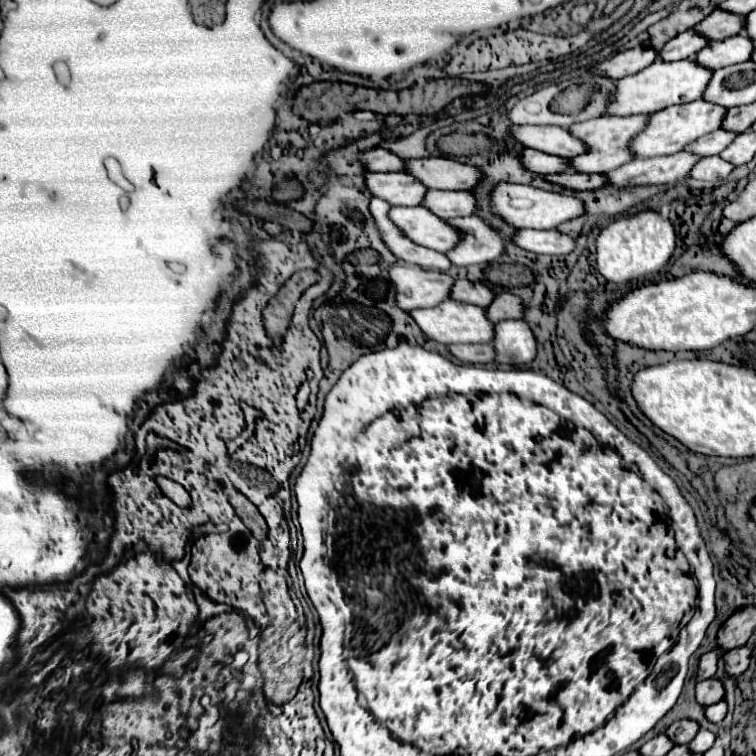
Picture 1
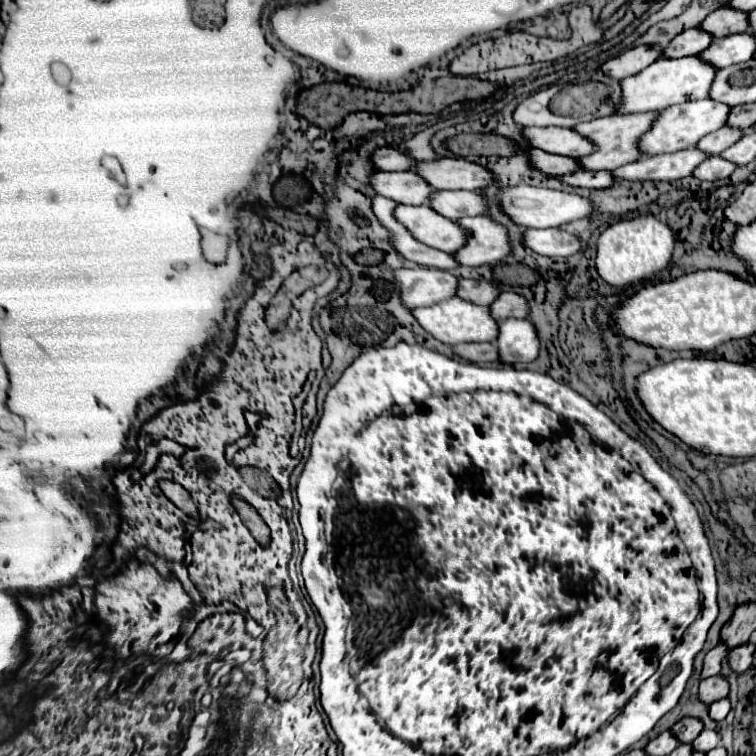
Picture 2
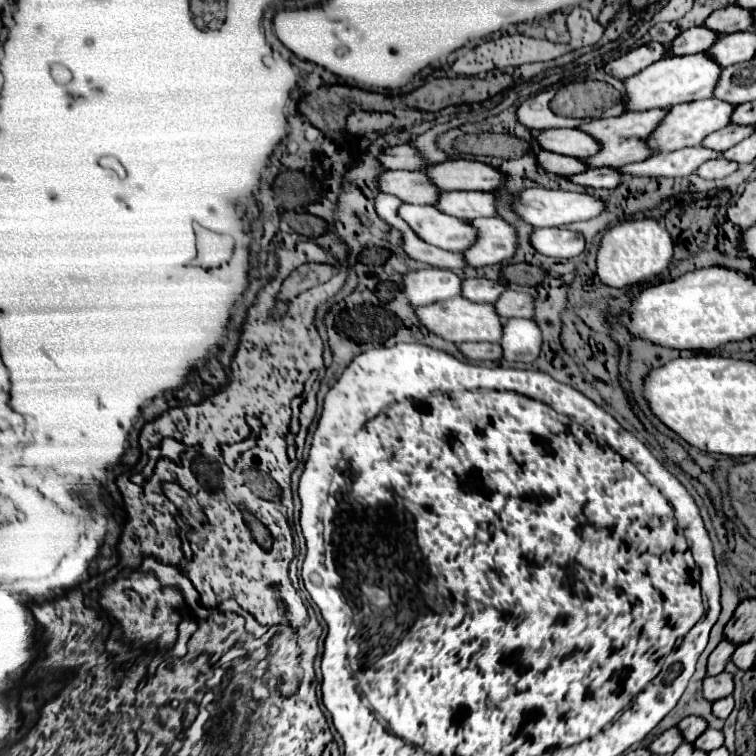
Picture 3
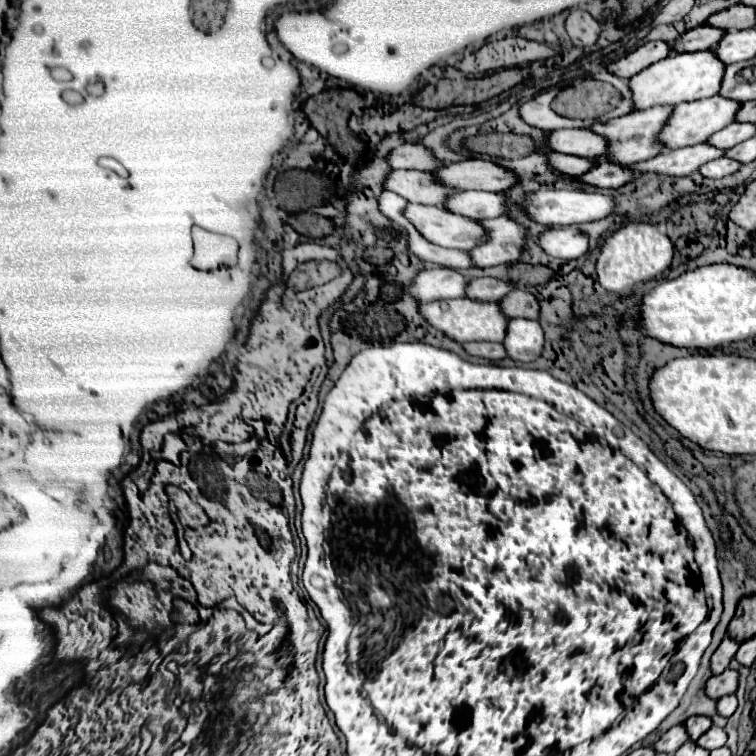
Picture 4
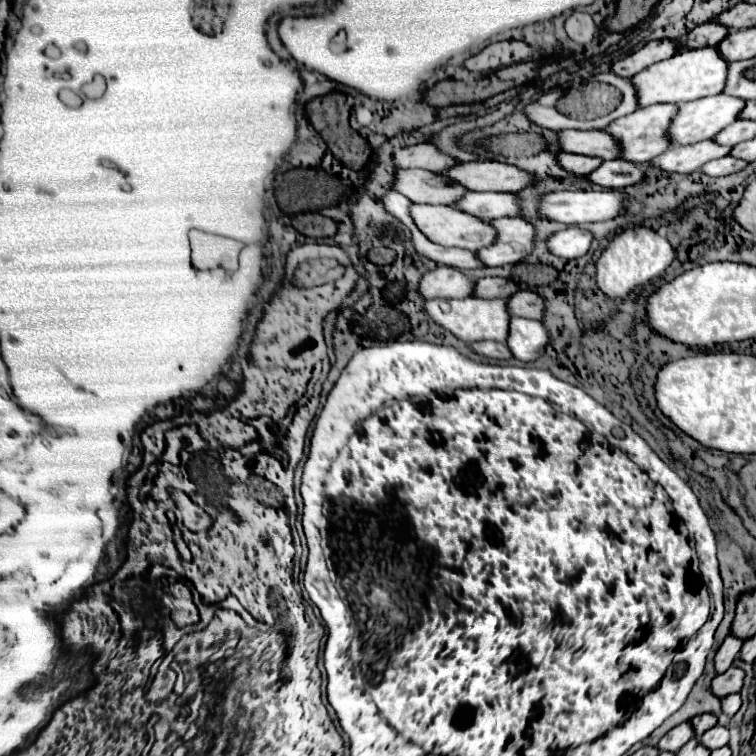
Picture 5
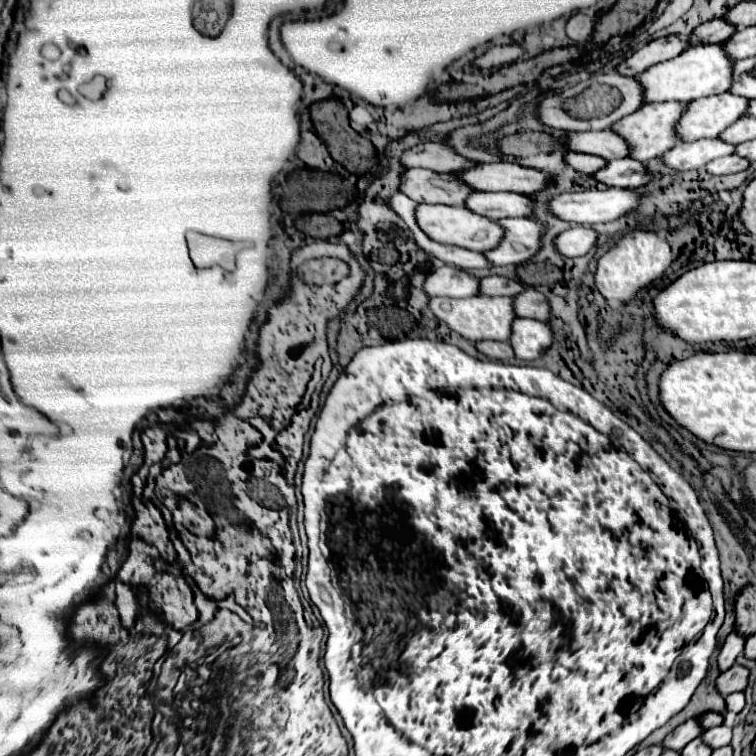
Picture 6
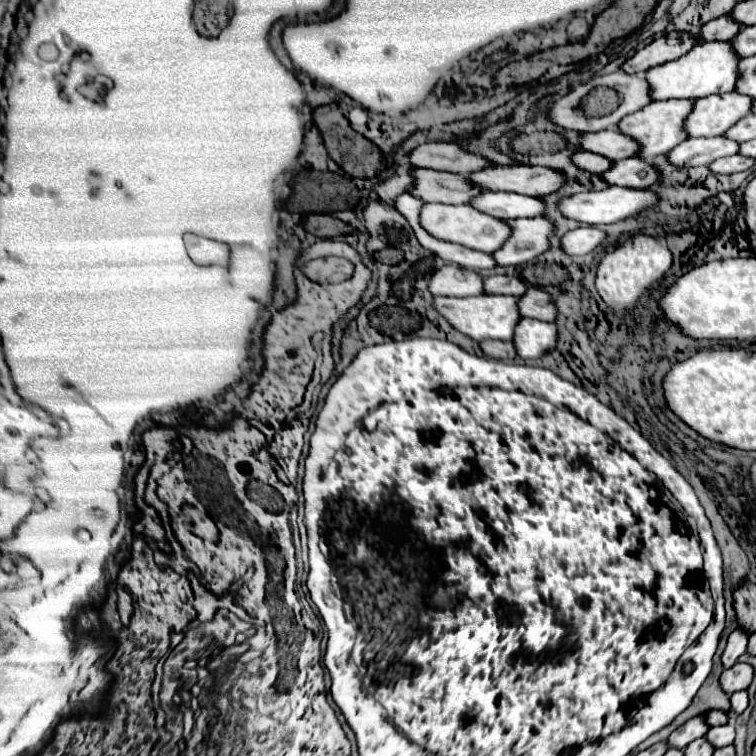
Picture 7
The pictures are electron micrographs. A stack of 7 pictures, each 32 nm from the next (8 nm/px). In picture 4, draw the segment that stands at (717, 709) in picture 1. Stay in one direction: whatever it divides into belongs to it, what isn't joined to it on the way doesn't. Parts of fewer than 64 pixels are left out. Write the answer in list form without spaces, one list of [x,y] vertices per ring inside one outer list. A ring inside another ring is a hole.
[[[730,694],[730,696],[724,696],[724,698],[720,698],[718,700],[718,714],[722,714],[722,716],[732,716],[734,712],[736,712],[736,708],[738,708],[738,698],[736,698],[736,694]]]

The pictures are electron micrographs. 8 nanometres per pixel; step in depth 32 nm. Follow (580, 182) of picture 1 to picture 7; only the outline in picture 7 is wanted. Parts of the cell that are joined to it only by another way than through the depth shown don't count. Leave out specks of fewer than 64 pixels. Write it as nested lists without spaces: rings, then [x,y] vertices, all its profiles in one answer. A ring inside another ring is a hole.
[[[626,158],[616,162],[608,172],[602,174],[608,184],[616,186],[634,186],[634,188],[644,188],[652,186],[656,176],[660,176],[660,170],[648,164],[646,160],[640,158]]]

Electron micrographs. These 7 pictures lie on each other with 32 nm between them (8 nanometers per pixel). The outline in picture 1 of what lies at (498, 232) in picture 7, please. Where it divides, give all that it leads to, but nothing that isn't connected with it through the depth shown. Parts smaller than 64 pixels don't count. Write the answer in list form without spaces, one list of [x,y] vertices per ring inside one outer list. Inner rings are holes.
[[[396,206],[390,212],[392,222],[404,230],[404,234],[416,244],[434,248],[438,252],[448,252],[460,240],[460,232],[452,232],[452,226],[444,218],[428,212],[422,206]]]

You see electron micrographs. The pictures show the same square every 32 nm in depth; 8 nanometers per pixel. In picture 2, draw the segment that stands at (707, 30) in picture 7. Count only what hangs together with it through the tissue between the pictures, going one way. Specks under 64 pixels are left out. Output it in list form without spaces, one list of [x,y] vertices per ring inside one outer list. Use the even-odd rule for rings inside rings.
[[[690,28],[678,34],[666,48],[664,56],[666,58],[684,58],[684,56],[696,56],[704,52],[712,44],[712,34],[704,32],[702,28]]]

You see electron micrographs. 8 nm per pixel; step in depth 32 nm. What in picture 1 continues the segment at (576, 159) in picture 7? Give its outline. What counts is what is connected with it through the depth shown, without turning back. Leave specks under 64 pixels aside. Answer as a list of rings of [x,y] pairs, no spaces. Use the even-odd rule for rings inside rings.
[[[522,150],[522,162],[528,170],[538,174],[562,174],[568,172],[568,158],[552,156],[540,150]]]

